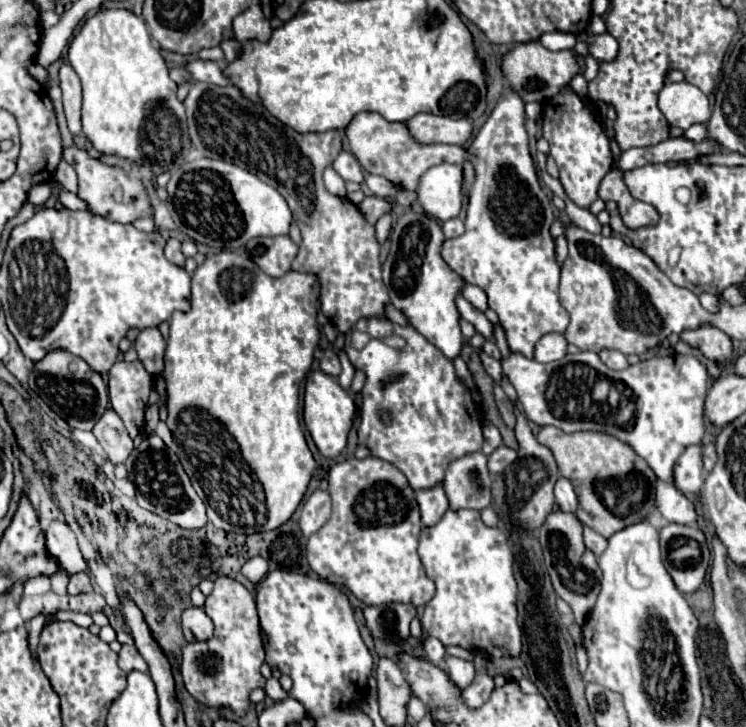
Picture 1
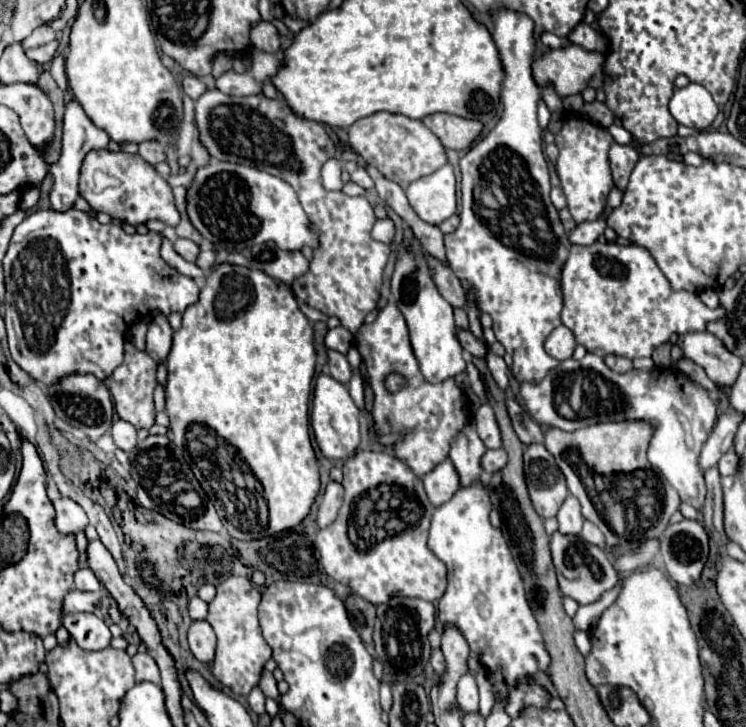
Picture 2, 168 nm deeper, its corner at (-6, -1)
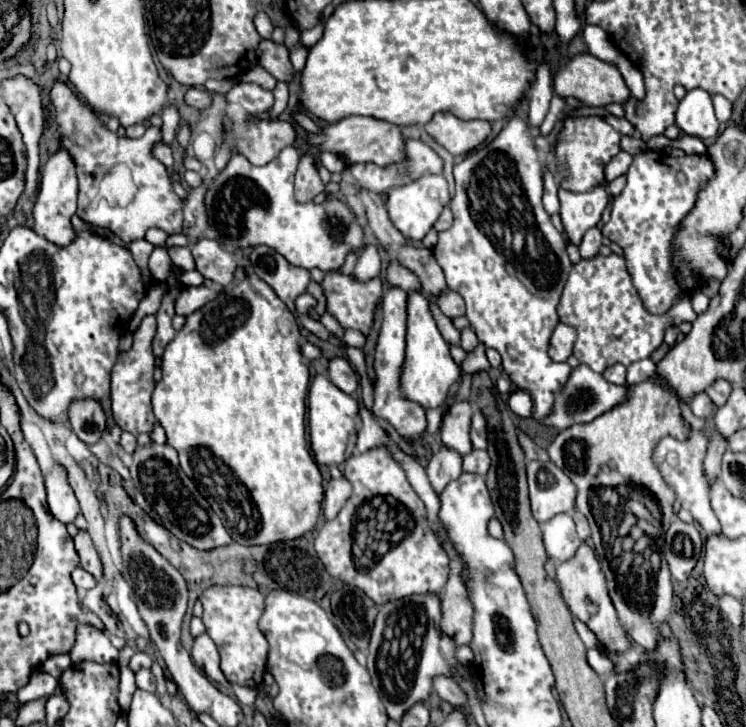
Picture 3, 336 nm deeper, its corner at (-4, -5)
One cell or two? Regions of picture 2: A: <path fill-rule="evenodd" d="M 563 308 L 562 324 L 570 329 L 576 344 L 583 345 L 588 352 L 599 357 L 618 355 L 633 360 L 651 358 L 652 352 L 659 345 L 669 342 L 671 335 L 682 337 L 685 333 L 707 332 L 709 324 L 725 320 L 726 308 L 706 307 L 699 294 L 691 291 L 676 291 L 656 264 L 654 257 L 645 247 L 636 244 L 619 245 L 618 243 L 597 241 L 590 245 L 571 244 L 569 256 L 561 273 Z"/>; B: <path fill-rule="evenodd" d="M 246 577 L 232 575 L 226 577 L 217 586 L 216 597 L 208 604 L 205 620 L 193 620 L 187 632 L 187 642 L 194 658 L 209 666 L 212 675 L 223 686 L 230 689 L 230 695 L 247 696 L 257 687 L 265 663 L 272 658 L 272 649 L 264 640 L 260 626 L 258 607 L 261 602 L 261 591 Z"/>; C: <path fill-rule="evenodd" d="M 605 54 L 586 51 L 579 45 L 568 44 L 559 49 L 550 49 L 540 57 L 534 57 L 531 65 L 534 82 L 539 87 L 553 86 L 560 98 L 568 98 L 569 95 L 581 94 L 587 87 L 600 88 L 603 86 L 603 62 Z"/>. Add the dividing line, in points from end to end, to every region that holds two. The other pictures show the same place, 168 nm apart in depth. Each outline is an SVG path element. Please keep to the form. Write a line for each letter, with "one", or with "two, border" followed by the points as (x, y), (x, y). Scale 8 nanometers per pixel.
A: one
B: two, border (204, 620), (213, 628), (216, 637), (213, 658), (208, 665)
C: one

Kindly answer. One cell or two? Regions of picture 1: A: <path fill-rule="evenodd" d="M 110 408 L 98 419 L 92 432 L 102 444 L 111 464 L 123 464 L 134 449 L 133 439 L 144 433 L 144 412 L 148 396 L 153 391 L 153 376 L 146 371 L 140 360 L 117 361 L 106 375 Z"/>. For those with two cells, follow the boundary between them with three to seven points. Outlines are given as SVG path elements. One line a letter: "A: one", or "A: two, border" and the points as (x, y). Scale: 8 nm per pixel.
A: two, border (110, 408), (121, 419), (127, 433), (133, 438)

